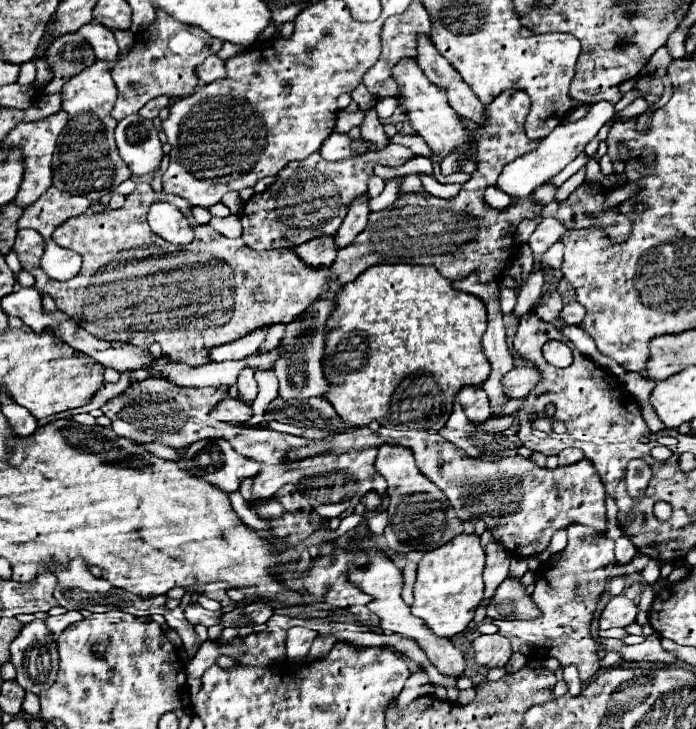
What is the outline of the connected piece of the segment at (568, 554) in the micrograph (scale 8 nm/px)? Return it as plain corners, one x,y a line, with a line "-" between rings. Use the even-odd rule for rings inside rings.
571,524
567,528
567,532
569,532
569,542
567,542
565,550
553,554
547,562
543,562
539,570
545,570
545,572
541,572
535,580
535,590
533,590
531,598
537,604
537,608
541,610
541,616
535,620
499,620
495,626
499,628
499,634
511,642
513,652
521,652
531,658
555,656
561,662
561,666
575,664
581,680
589,682
601,668
599,658
597,658
597,644
589,634
589,622
593,618
597,598
605,590
605,582
607,582
607,578
611,578
611,568
615,564
613,540
609,540
607,536
599,536
597,530
589,530
587,526
581,526
581,524

